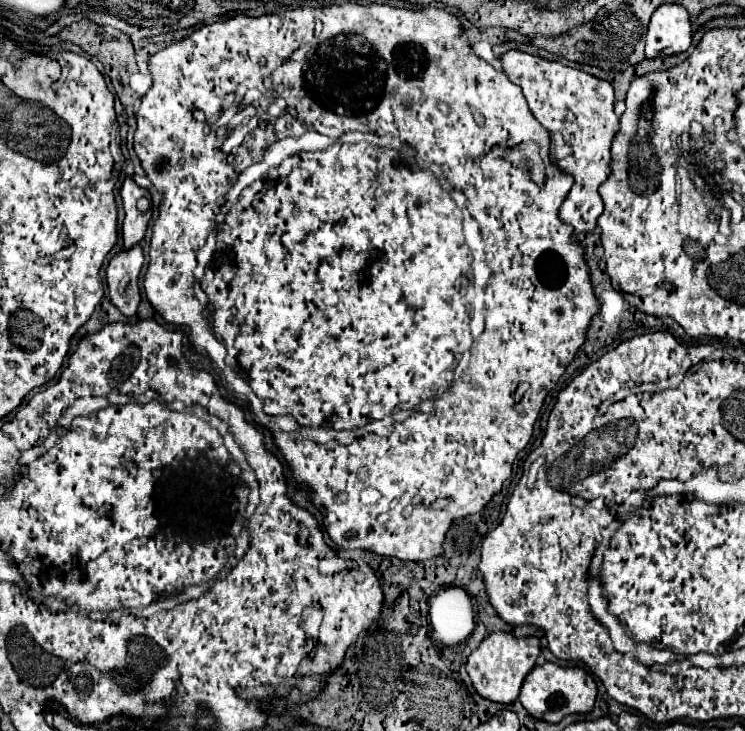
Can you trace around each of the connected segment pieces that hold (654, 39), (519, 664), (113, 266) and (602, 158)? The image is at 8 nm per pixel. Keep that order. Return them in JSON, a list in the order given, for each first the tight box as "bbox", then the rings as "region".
[{"bbox":[646,5,692,59],"region":[[[662,5],[650,19],[646,31],[646,59],[684,53],[692,43],[692,25],[682,5]]]},{"bbox":[466,631,540,705],"region":[[[498,631],[498,633],[488,635],[480,643],[480,647],[470,653],[470,657],[466,661],[466,671],[480,697],[502,703],[502,705],[510,705],[518,699],[522,681],[536,665],[538,655],[540,655],[538,637],[514,637],[512,633]]]},{"bbox":[106,245,144,317],"region":[[[136,245],[130,251],[114,255],[106,267],[106,285],[108,299],[120,309],[124,317],[132,317],[140,303],[140,269],[144,263],[142,247]]]},{"bbox":[500,51,618,233],"region":[[[522,51],[504,53],[500,63],[502,63],[502,71],[522,89],[522,93],[528,101],[528,107],[530,107],[532,115],[540,121],[540,125],[546,127],[552,133],[552,137],[562,135],[566,145],[570,145],[570,153],[566,157],[556,155],[556,163],[560,165],[560,169],[564,169],[568,175],[574,177],[572,195],[568,195],[566,201],[562,203],[560,219],[564,223],[574,225],[576,233],[592,231],[596,227],[596,219],[600,217],[600,213],[604,209],[602,199],[598,195],[598,187],[612,173],[612,169],[610,169],[610,141],[618,131],[618,115],[614,115],[614,89],[612,89],[612,85],[608,81],[596,79],[596,77],[584,73],[584,71],[566,67],[562,63],[556,63],[556,61],[546,61],[542,57],[528,55],[528,53],[522,53]]]}]

